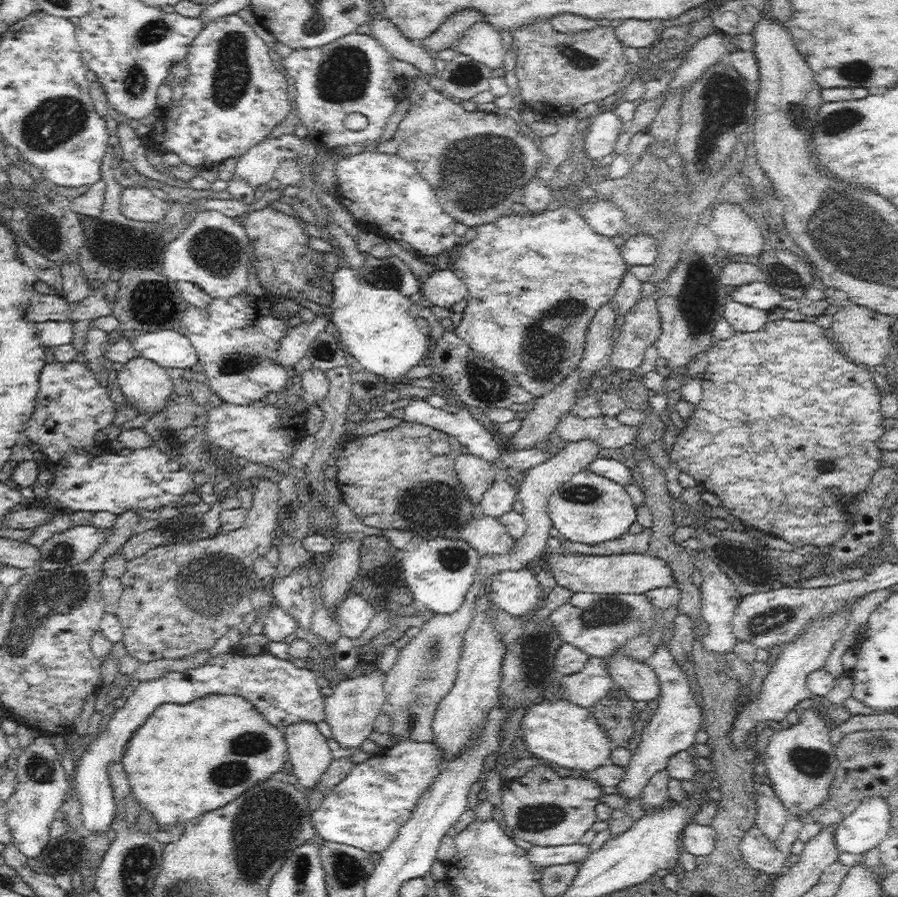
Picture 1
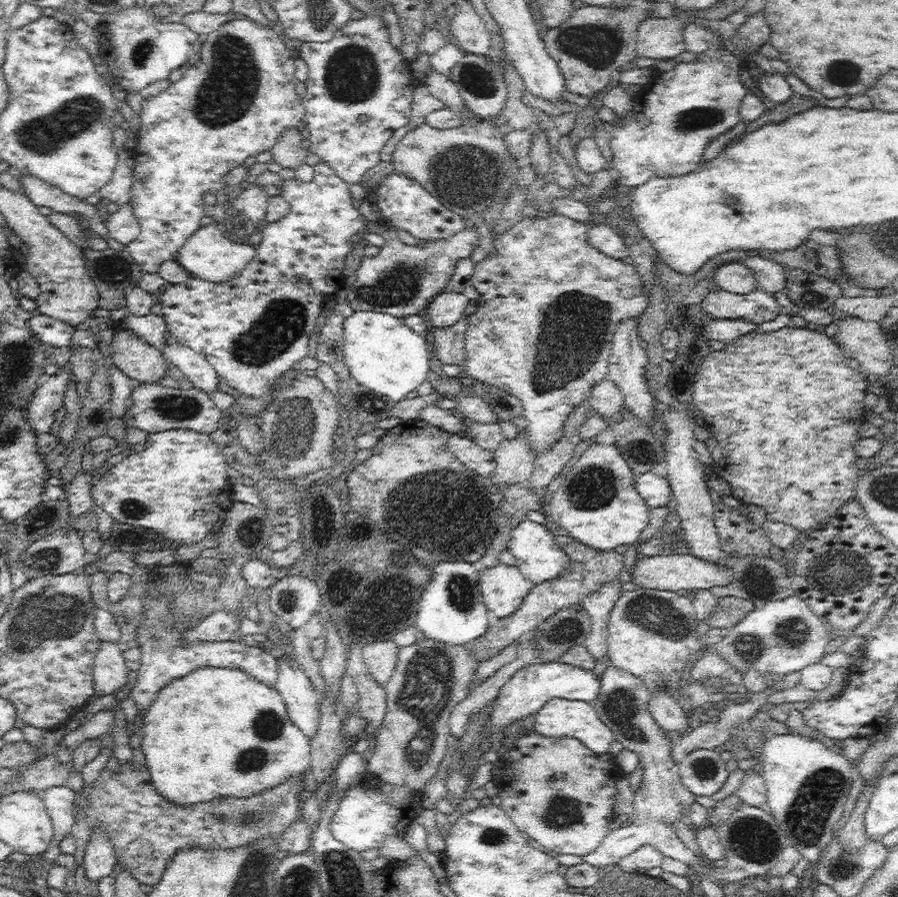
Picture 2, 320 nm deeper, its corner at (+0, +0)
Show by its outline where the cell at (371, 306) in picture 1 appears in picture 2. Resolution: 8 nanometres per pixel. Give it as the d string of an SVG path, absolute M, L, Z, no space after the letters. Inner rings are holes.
M356 310L343 322L343 362L358 384L399 401L427 380L429 350L424 335L412 330L403 318L377 310Z

